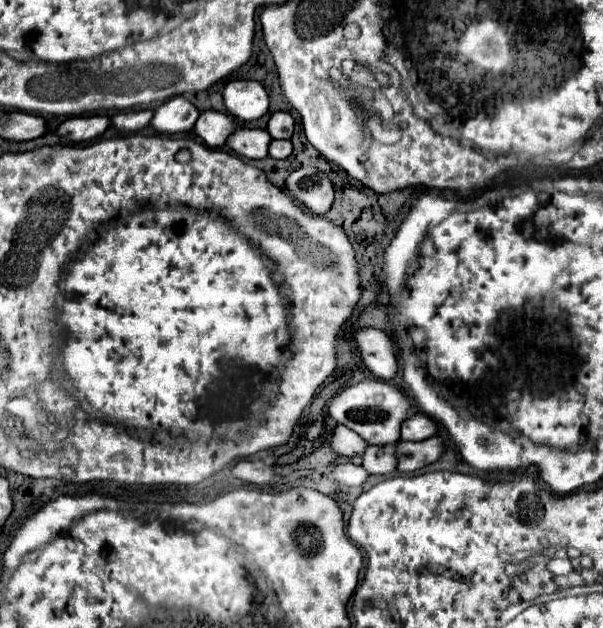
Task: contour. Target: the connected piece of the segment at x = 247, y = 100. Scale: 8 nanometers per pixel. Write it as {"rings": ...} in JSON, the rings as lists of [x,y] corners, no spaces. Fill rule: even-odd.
{"rings":[[[236,79],[224,89],[224,105],[238,121],[254,121],[268,113],[268,95],[258,81]]]}

